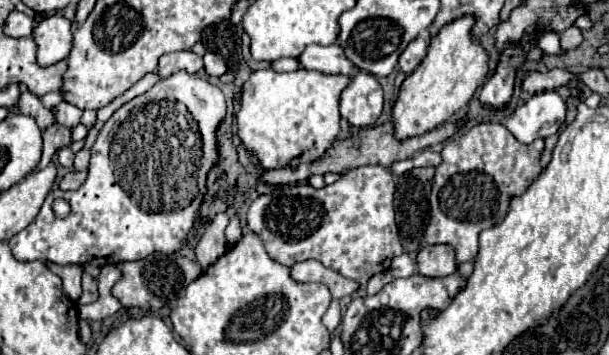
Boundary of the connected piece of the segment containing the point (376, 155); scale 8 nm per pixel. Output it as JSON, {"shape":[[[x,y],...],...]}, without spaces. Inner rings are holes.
{"shape":[[[387,120],[385,124],[381,126],[371,126],[371,128],[363,128],[359,130],[357,134],[353,134],[351,138],[347,140],[337,140],[331,150],[327,150],[327,154],[323,154],[323,158],[311,162],[311,164],[303,164],[301,172],[295,170],[295,174],[289,174],[289,182],[287,184],[297,184],[299,180],[305,182],[309,180],[313,174],[319,174],[319,176],[325,176],[327,172],[335,172],[335,174],[345,174],[353,168],[361,168],[361,166],[369,166],[369,164],[379,164],[379,166],[385,166],[389,168],[393,162],[397,160],[407,160],[407,158],[413,158],[415,152],[427,148],[427,146],[435,146],[435,144],[441,144],[445,142],[447,138],[451,138],[455,132],[459,130],[459,122],[447,122],[431,132],[425,132],[421,136],[413,136],[413,138],[407,138],[407,140],[397,140],[395,138],[395,126],[393,126],[393,120]]]}

